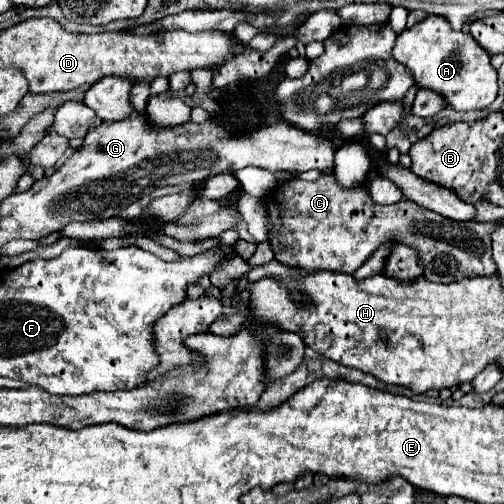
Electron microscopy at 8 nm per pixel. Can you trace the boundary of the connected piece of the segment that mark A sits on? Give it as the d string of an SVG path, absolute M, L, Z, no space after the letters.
M428 16L426 20L398 34L392 52L394 60L412 72L422 90L438 92L438 96L446 100L446 106L454 108L456 112L484 110L498 96L498 80L496 70L490 64L490 56L470 34L452 30L442 16Z

